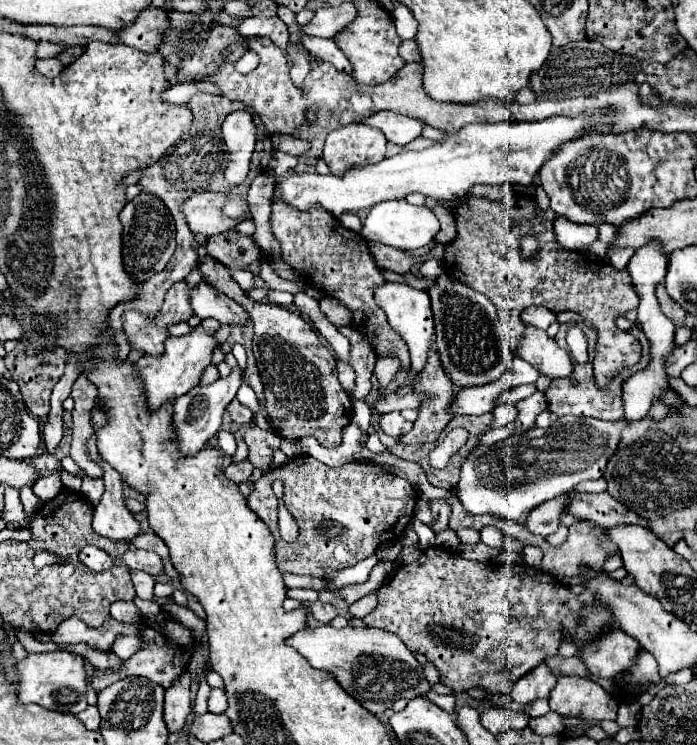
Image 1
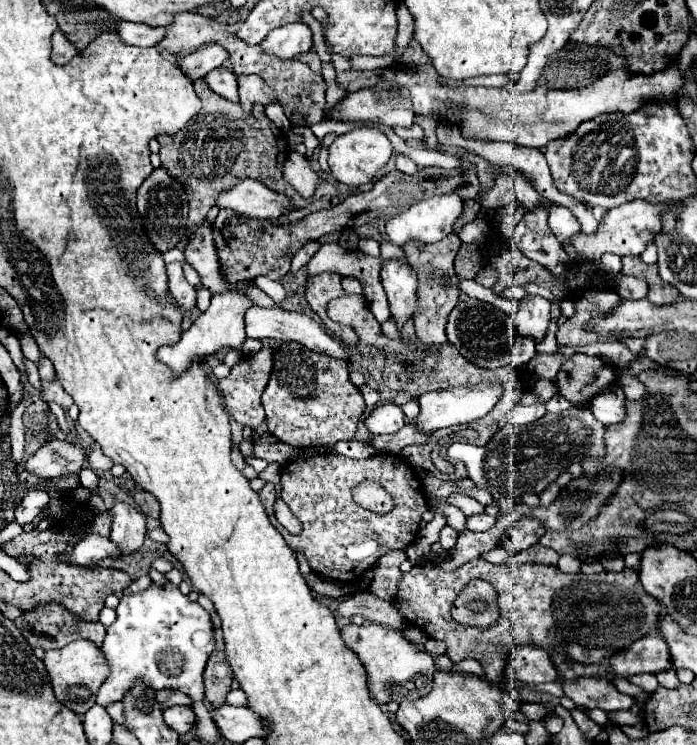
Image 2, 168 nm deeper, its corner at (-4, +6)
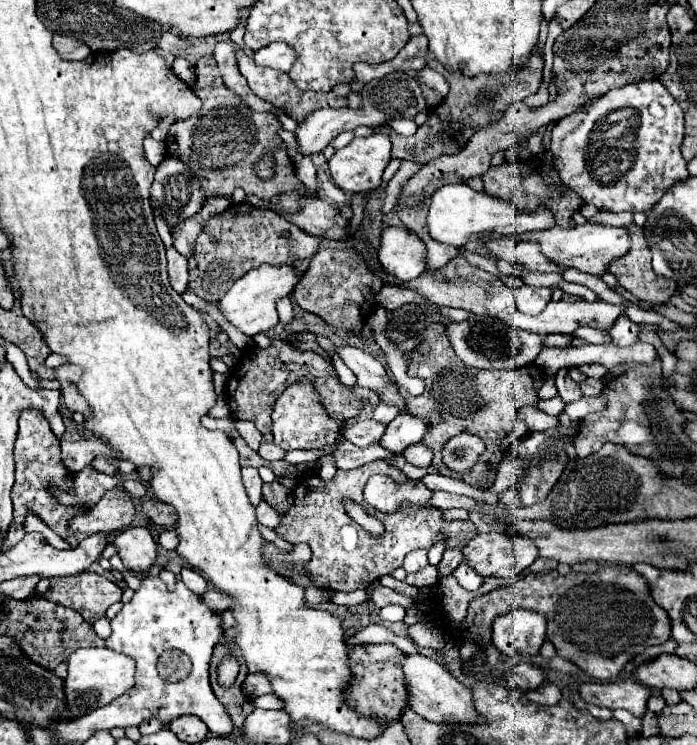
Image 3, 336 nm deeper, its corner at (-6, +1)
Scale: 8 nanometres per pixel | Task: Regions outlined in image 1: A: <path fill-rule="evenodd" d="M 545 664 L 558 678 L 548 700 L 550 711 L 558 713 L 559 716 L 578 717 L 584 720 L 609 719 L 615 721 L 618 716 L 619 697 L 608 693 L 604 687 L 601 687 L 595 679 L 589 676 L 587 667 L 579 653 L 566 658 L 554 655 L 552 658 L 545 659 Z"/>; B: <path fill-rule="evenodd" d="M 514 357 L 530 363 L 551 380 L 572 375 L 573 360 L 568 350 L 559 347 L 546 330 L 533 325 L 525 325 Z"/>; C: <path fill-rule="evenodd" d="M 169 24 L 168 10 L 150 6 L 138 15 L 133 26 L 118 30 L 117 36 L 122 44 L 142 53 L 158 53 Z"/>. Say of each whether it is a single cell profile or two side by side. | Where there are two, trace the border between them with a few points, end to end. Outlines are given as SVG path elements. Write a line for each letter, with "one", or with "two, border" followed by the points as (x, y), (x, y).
A: two, border (588, 675), (561, 675), (558, 678)
B: one
C: one

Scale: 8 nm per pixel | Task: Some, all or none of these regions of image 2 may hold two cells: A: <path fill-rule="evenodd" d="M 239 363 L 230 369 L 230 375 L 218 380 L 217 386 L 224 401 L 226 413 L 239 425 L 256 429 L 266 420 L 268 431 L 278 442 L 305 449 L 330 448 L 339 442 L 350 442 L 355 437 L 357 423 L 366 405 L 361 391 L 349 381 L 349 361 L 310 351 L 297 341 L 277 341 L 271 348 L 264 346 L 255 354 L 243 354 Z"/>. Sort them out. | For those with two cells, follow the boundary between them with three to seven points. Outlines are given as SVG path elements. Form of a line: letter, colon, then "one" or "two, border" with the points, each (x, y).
A: two, border (272, 348), (270, 375), (260, 397), (266, 419)

